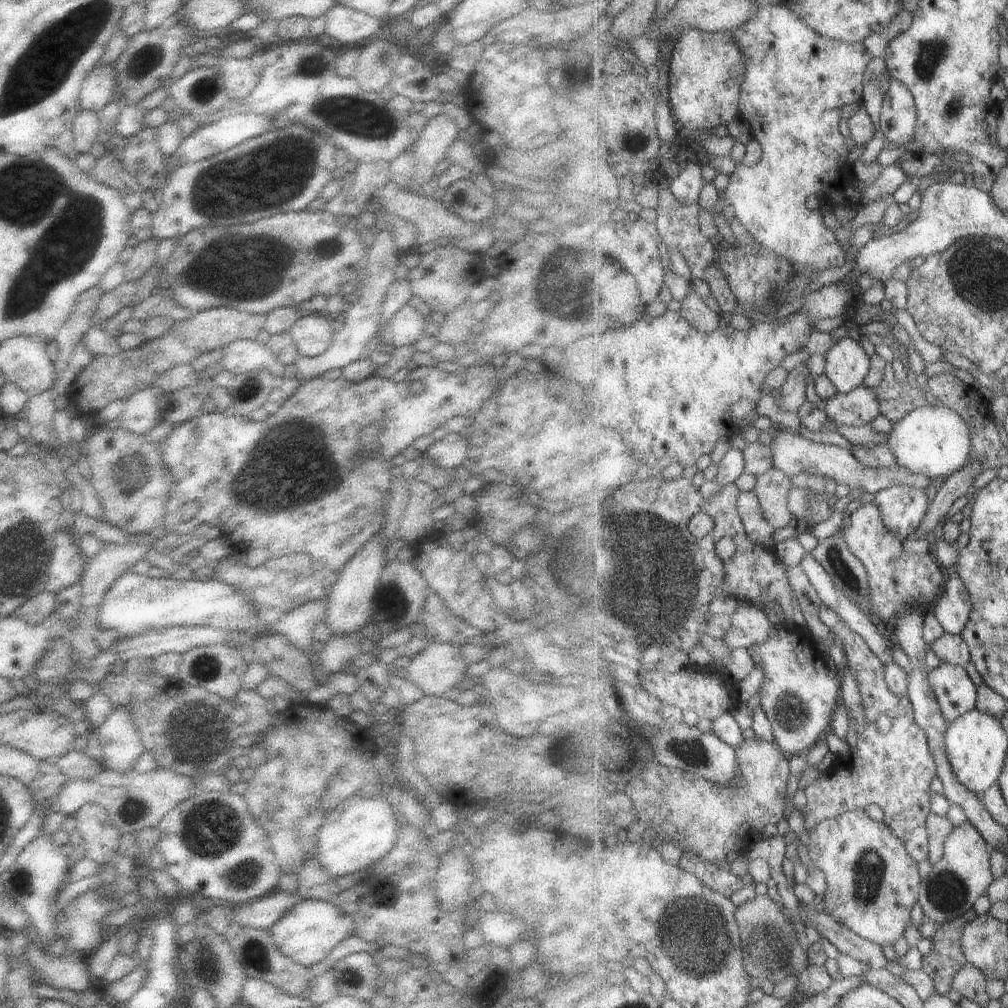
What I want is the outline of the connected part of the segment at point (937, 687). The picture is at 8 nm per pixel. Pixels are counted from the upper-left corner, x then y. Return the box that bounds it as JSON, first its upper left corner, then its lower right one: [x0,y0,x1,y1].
[928,663,978,723]

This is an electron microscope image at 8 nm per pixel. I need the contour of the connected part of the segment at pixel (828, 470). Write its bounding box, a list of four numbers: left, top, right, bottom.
[769,427,949,494]

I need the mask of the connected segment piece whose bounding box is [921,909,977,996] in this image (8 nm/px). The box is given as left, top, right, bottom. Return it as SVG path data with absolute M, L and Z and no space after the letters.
M974 909L943 923L932 936L934 947L929 954L923 956L922 969L933 977L936 992L945 996L953 989L952 984L957 972L967 963L961 939L964 928L977 917Z

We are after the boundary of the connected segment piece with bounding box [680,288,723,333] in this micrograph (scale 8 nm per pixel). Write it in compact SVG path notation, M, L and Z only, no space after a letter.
M695 290L682 300L680 313L697 329L706 333L713 332L723 322L722 317L711 310L705 300Z

